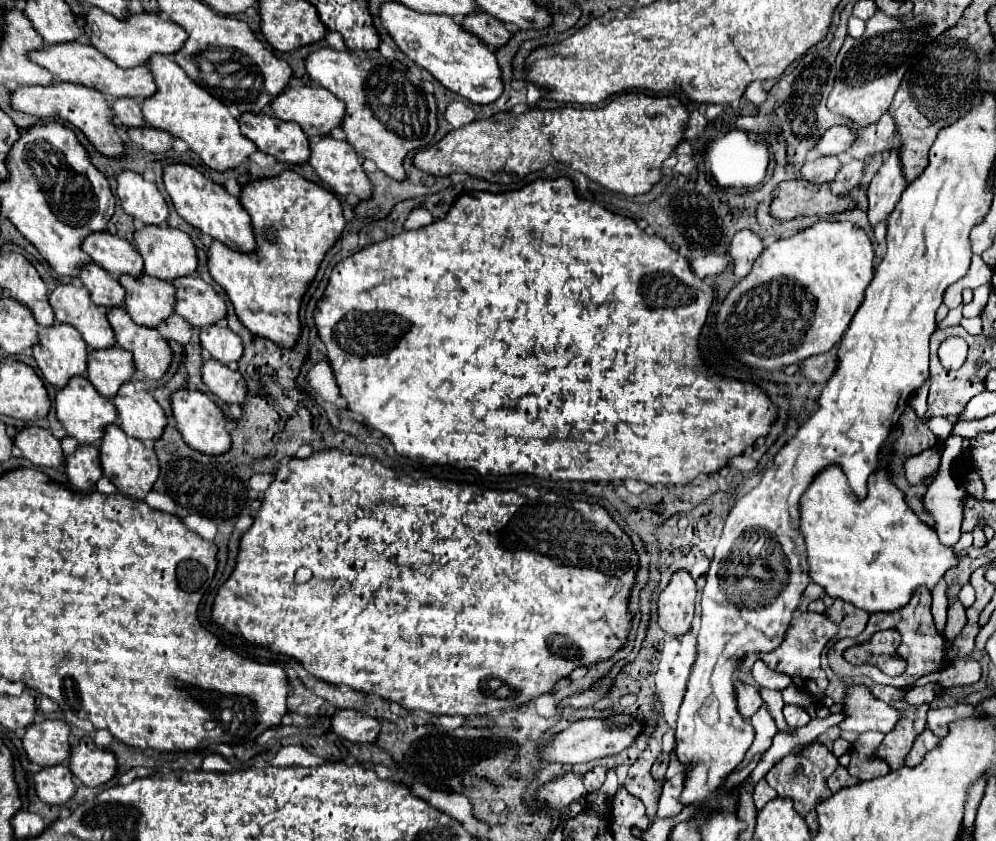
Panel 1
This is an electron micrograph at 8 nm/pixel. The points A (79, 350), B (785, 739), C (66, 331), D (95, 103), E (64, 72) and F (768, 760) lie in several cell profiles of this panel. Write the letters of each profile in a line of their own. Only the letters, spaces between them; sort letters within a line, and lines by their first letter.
A C
B F
D
E

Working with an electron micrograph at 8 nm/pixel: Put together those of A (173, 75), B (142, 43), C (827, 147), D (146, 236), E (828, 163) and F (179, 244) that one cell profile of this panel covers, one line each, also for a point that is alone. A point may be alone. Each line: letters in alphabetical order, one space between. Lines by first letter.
A
B
C
D F
E

